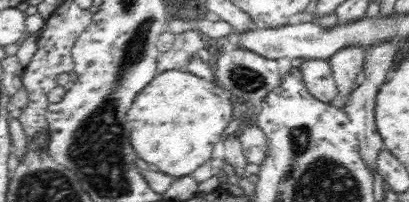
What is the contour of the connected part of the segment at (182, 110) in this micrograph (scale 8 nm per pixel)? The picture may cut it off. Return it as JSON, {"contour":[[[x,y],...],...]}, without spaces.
{"contour":[[[168,69],[157,73],[154,79],[136,95],[128,110],[126,123],[130,126],[129,138],[137,157],[150,167],[170,177],[181,178],[192,175],[196,169],[212,158],[214,146],[228,123],[232,121],[233,97],[215,81],[206,81],[180,69]]]}

